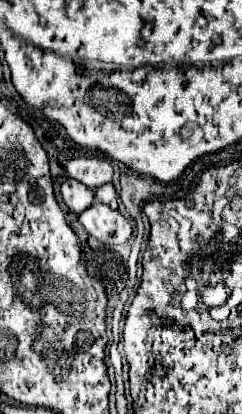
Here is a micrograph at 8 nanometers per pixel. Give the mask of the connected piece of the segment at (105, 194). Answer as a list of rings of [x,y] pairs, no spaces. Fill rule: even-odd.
[[[103,184],[103,186],[99,186],[99,188],[95,190],[95,194],[97,194],[97,200],[99,200],[99,202],[107,204],[111,210],[117,210],[117,194],[115,194],[113,184]]]

